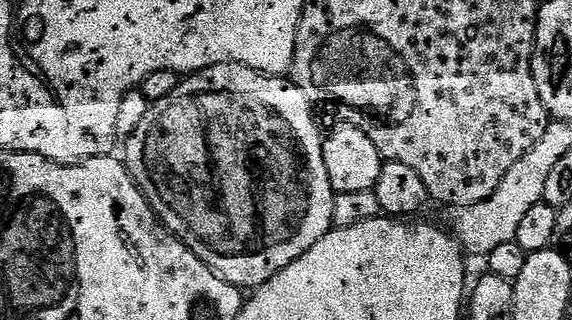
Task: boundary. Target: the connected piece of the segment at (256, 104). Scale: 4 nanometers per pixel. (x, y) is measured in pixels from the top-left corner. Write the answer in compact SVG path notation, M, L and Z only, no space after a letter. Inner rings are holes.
M227 62L226 64L214 64L205 70L199 70L197 74L189 74L181 81L170 96L162 100L151 103L146 112L146 120L142 120L138 132L127 139L128 158L126 165L128 171L132 173L132 178L136 181L140 191L148 197L148 202L152 205L152 210L157 218L167 226L168 230L182 239L185 244L202 259L209 268L215 270L221 278L224 278L232 286L237 288L258 288L266 284L286 264L294 264L298 256L305 254L322 236L326 236L328 231L333 229L332 217L334 216L334 200L336 194L330 184L330 176L326 176L326 160L324 159L324 138L320 130L316 127L317 115L314 107L308 98L298 88L296 83L285 80L280 76L269 76L260 74L257 70L252 70L249 66L243 66L237 62Z

